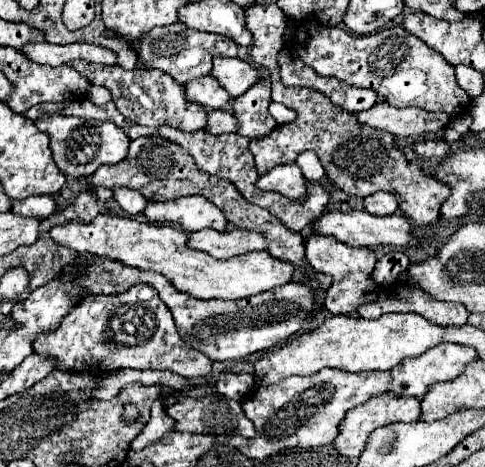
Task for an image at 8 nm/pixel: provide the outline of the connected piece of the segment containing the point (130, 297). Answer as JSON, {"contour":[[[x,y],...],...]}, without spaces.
{"contour":[[[133,286],[115,296],[85,298],[77,304],[51,334],[43,334],[33,344],[33,352],[43,358],[53,358],[57,370],[81,372],[99,376],[121,368],[139,370],[171,370],[185,378],[207,376],[211,372],[211,358],[191,348],[181,340],[171,312],[151,286]]]}

